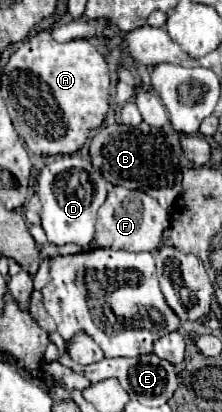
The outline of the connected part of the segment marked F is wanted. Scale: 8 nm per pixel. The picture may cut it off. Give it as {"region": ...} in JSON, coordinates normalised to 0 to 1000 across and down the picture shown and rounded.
{"region":[[[514,451],[486,466],[477,490],[441,510],[432,529],[432,568],[405,592],[405,607],[423,602],[514,602],[514,607],[586,607],[586,612],[640,612],[640,607],[703,607],[730,587],[730,563],[757,553],[757,515],[676,476],[649,466],[604,466],[568,456]]]}

